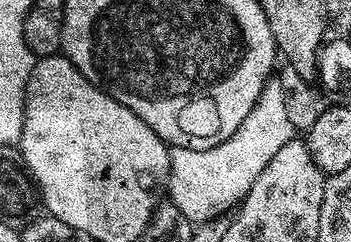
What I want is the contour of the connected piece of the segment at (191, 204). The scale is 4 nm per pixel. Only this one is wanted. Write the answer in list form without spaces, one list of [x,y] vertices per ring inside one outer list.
[[[271,77],[265,83],[263,93],[247,113],[243,125],[229,139],[221,139],[211,149],[192,151],[186,147],[176,148],[169,157],[168,202],[183,213],[190,221],[220,219],[244,199],[249,192],[253,179],[275,157],[283,145],[294,138],[295,132],[291,121],[287,121],[287,108],[283,106],[283,93],[279,81]]]

